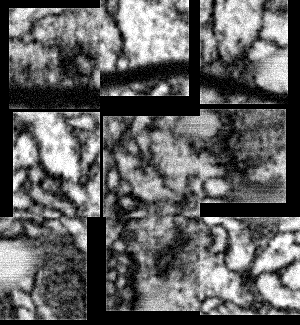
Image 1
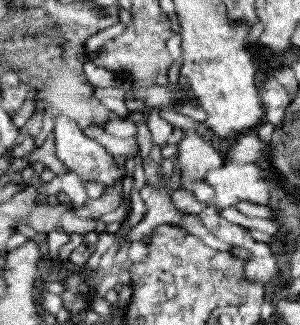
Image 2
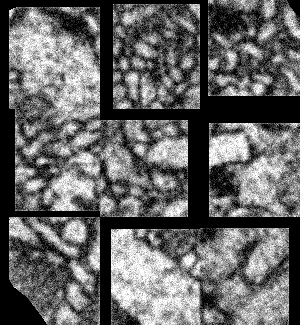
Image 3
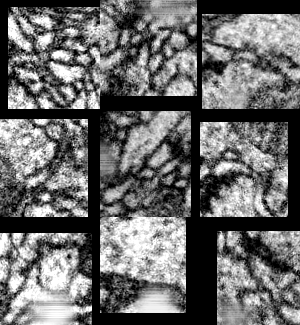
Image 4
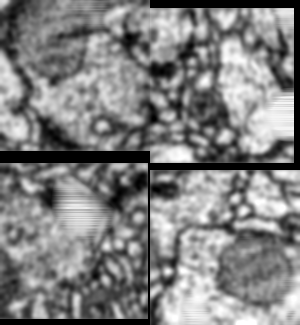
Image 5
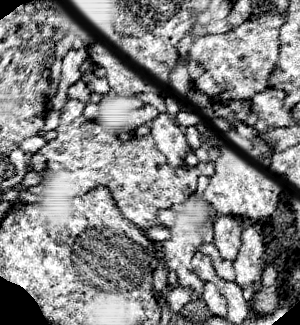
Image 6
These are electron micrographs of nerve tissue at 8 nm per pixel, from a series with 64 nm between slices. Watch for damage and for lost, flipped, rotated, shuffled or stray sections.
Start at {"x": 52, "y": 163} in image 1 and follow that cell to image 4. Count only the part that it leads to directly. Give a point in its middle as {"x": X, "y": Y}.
{"x": 144, "y": 138}

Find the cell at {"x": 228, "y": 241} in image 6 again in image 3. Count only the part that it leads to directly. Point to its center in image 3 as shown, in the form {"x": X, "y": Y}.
{"x": 71, "y": 191}

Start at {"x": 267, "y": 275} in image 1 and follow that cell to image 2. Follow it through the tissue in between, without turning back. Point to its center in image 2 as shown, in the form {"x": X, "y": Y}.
{"x": 298, "y": 316}

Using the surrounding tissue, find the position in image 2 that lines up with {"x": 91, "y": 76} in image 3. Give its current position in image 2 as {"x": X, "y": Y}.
{"x": 150, "y": 278}

